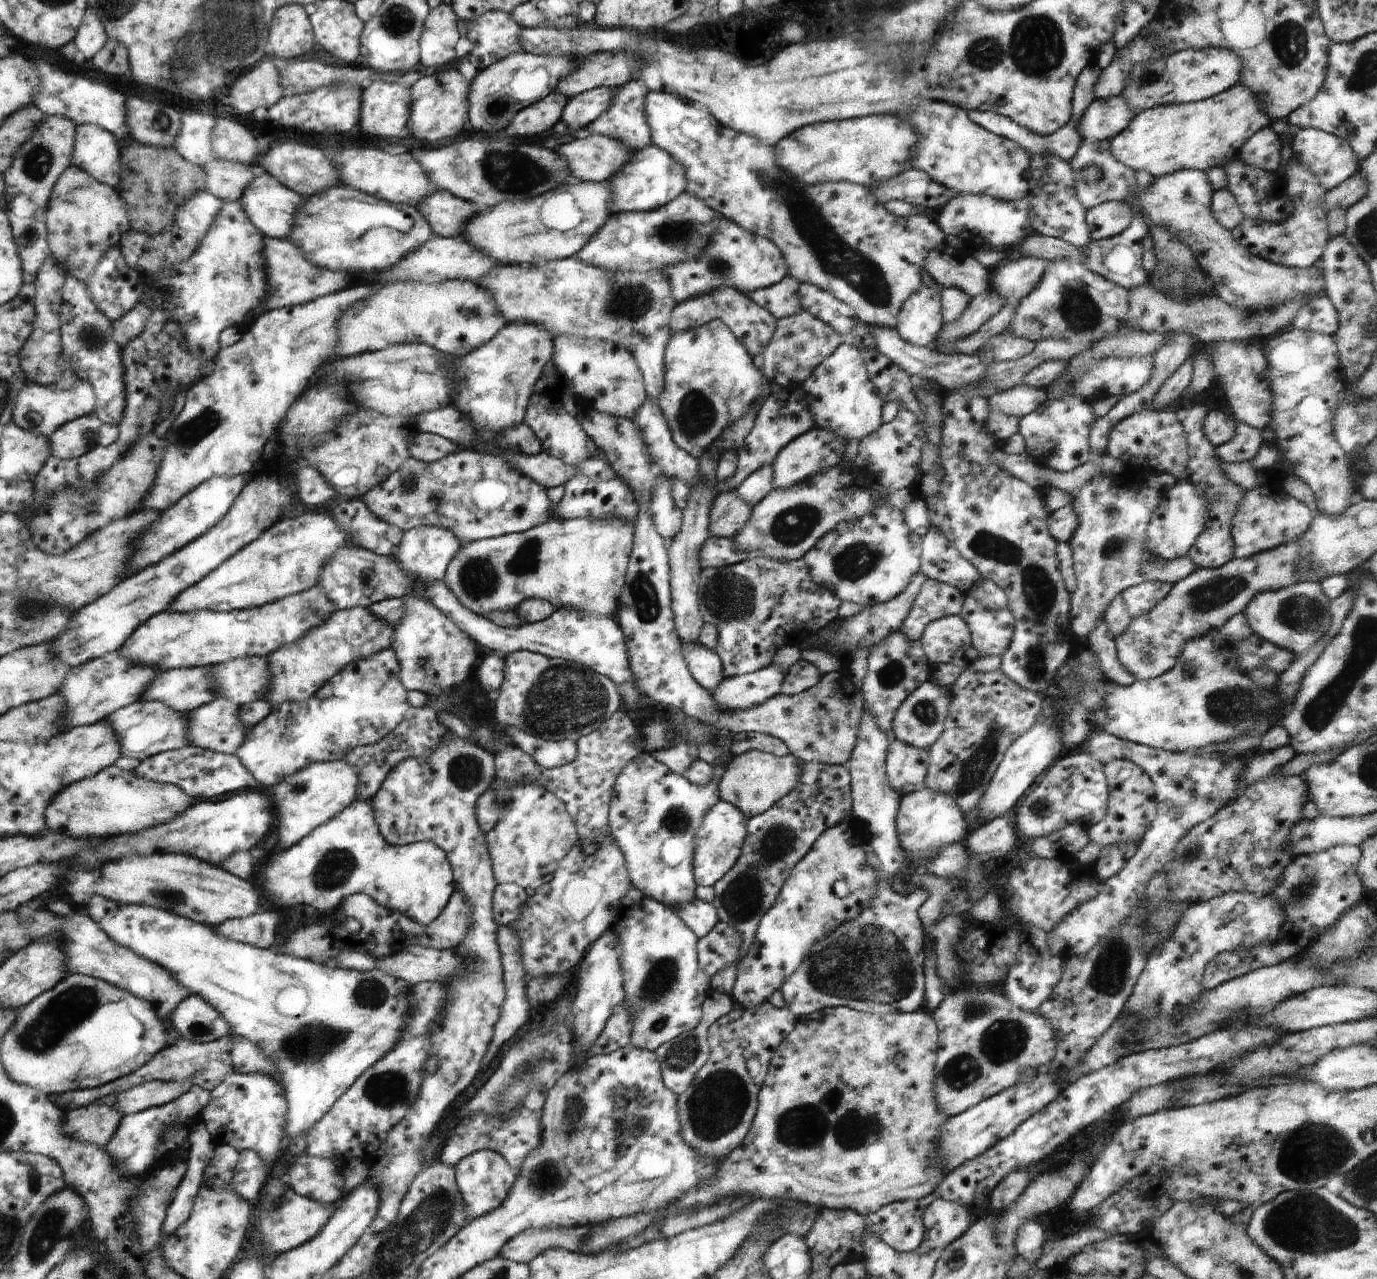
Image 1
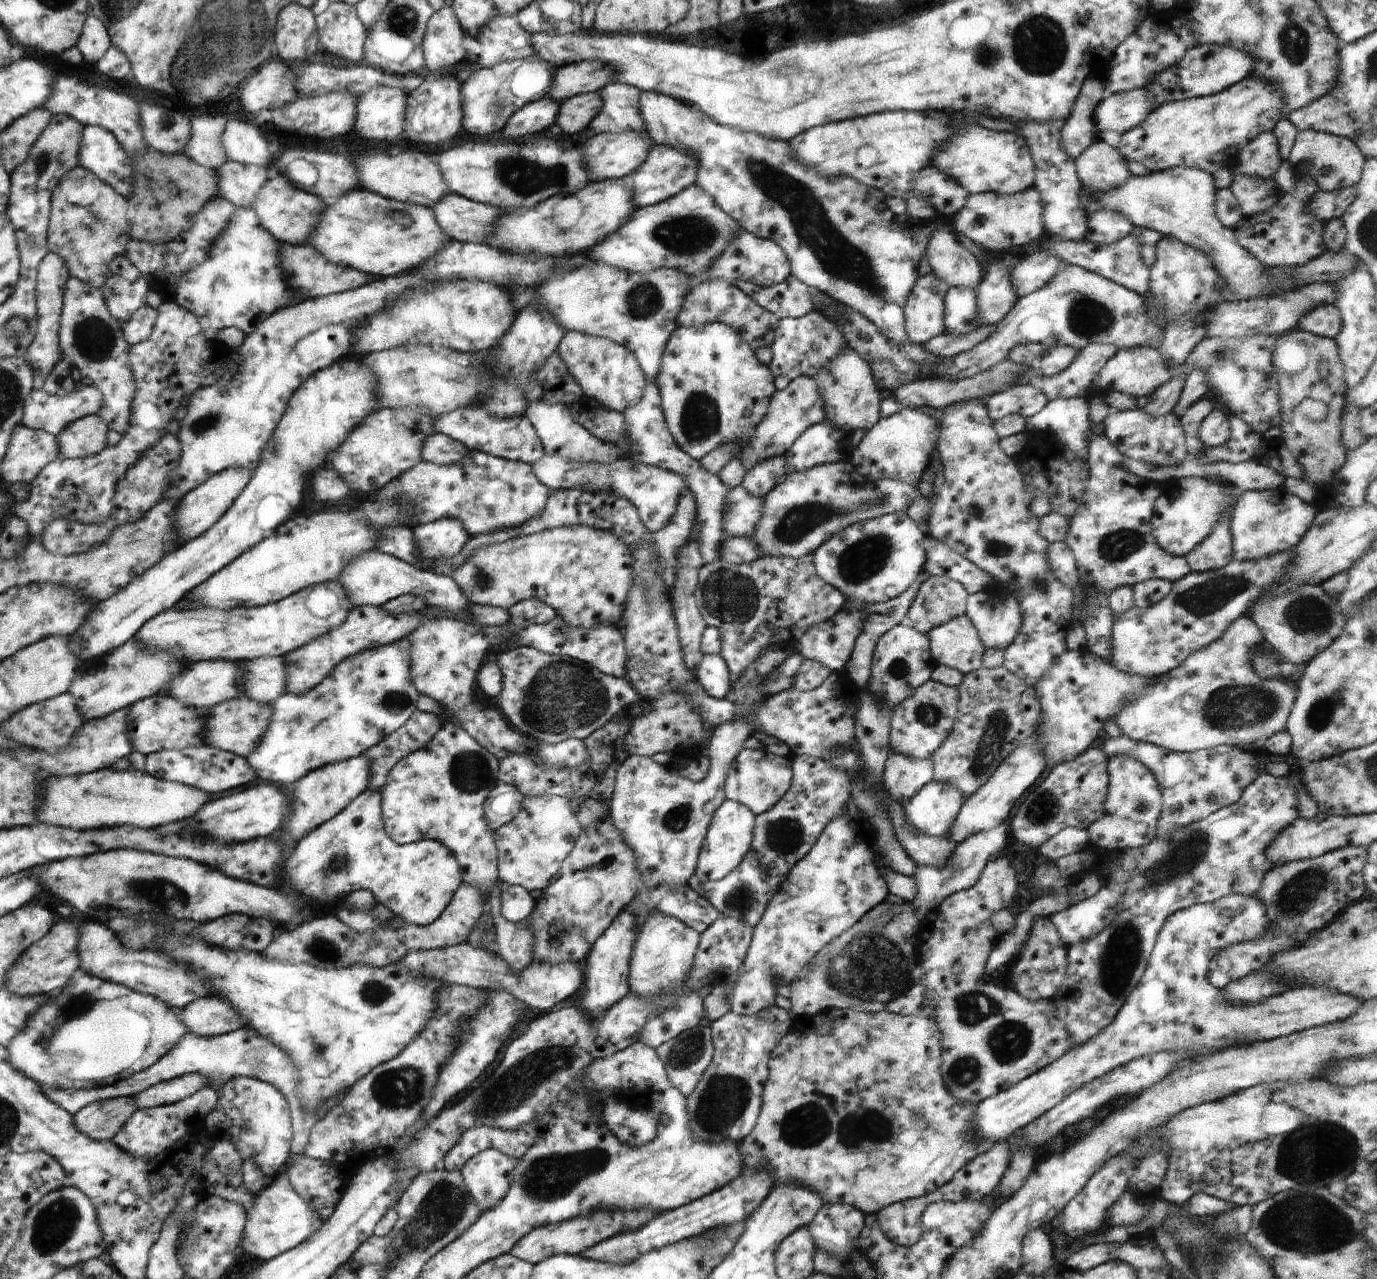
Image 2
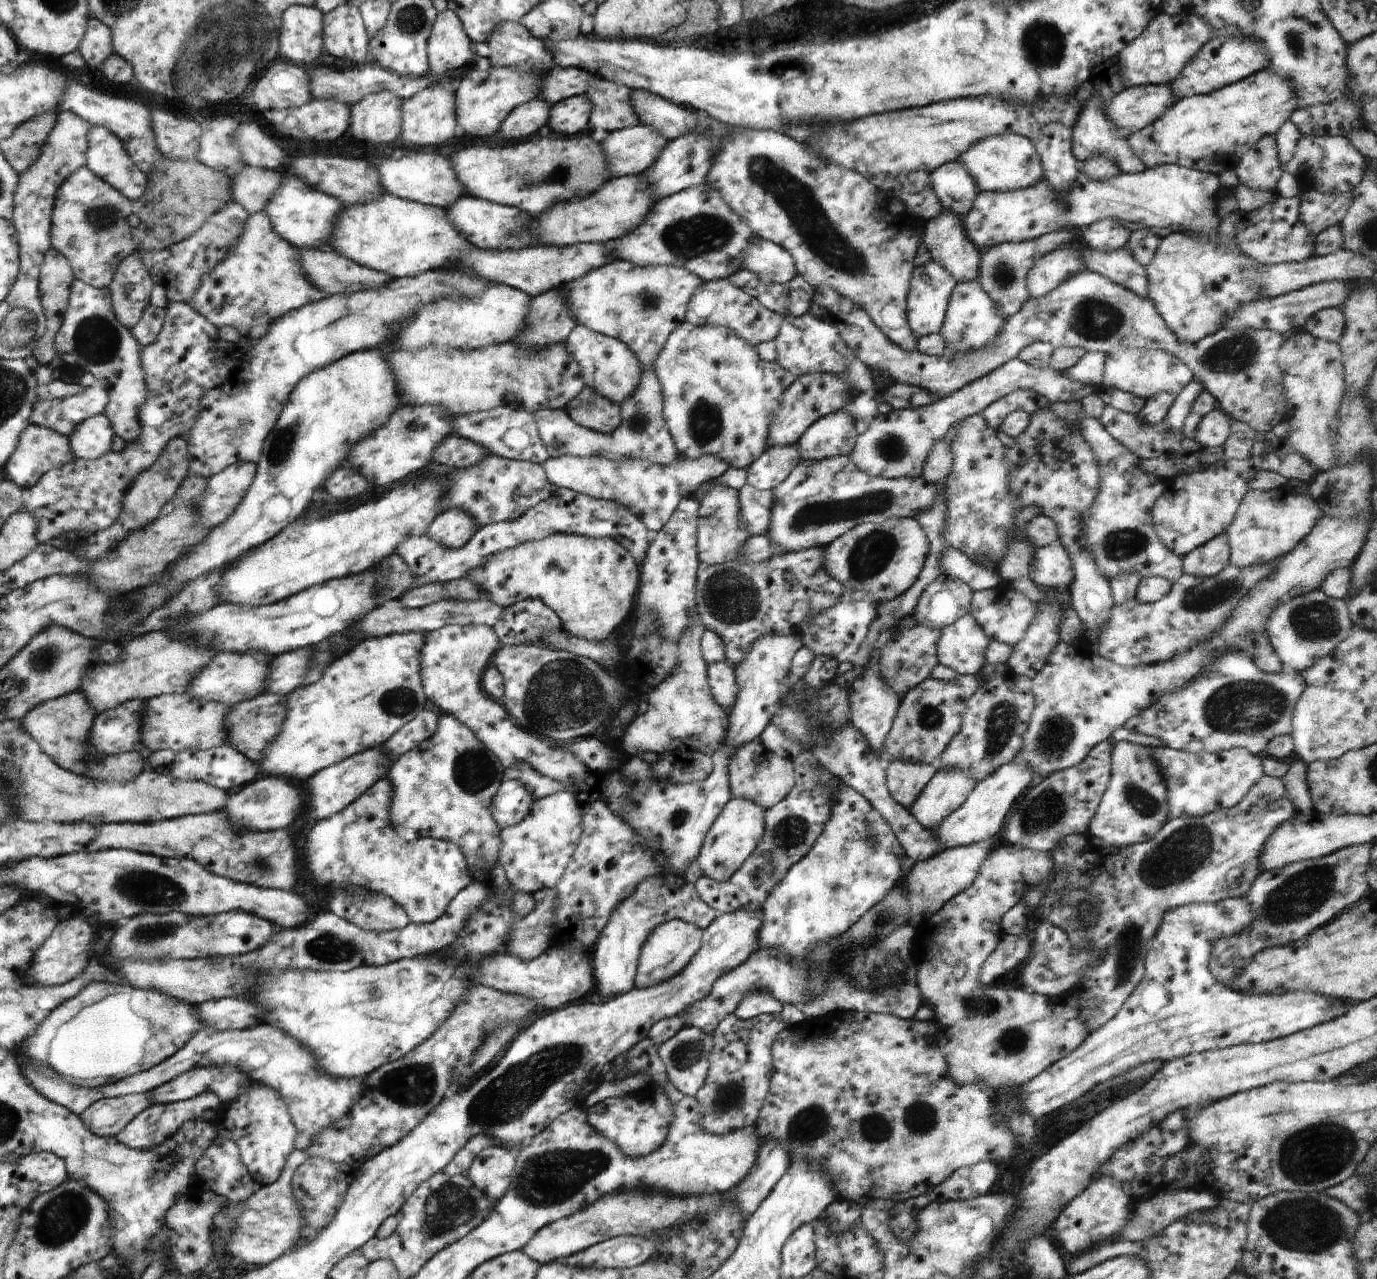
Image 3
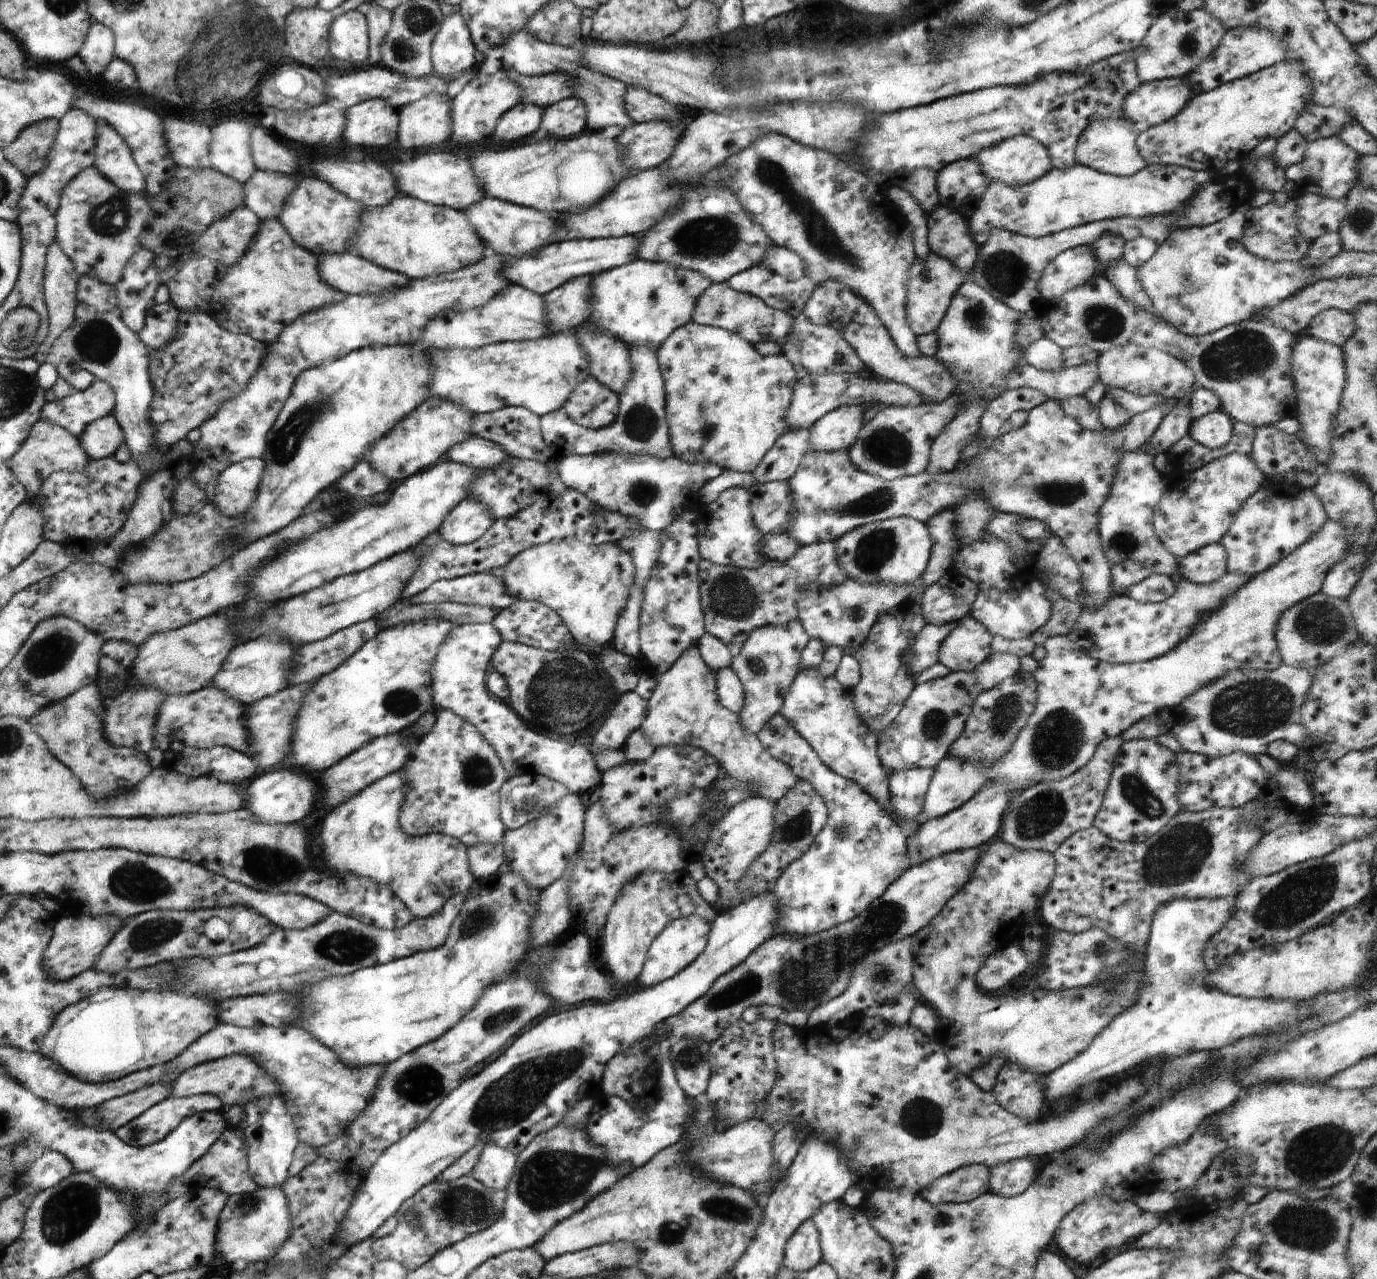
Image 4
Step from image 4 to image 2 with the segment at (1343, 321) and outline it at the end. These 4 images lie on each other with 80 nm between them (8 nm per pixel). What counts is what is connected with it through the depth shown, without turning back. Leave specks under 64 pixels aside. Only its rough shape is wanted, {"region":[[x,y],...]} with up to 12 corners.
{"region":[[1323,304],[1300,319],[1297,329],[1334,339],[1342,328],[1340,311]]}

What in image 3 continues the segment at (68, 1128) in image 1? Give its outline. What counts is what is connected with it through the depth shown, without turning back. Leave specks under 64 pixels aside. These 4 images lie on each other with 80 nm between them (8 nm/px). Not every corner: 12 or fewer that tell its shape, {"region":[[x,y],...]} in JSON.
{"region":[[150,1093],[100,1098],[80,1118],[115,1137],[152,1104]]}

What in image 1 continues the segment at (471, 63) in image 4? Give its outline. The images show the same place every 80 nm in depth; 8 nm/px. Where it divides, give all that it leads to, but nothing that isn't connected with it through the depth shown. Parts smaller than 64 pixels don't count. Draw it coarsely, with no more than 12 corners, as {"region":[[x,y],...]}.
{"region":[[441,3],[423,24],[425,67],[450,65],[460,34],[457,14]]}

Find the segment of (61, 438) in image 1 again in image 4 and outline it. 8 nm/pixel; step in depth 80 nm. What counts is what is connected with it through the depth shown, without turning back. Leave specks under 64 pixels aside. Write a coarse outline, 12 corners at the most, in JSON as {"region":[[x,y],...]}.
{"region":[[114,414],[79,436],[92,459],[114,456],[124,442]]}

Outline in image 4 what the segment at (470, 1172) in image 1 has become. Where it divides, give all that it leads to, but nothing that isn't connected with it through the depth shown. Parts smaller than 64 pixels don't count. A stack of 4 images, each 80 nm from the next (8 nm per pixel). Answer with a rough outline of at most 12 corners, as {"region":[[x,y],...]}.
{"region":[[486,1143],[471,1175],[489,1189],[510,1186],[517,1155]]}

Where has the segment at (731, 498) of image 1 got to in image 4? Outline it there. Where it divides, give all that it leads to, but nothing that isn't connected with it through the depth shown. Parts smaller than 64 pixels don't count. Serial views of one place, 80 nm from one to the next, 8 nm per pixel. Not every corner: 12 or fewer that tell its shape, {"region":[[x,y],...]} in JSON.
{"region":[[788,481],[752,484],[751,509],[763,535],[791,532]]}

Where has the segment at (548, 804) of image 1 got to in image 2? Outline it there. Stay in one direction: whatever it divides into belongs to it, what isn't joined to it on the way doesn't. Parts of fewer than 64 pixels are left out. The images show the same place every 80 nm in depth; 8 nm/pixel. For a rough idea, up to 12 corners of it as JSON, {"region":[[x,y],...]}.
{"region":[[525,797],[494,830],[499,880],[544,890],[582,824],[567,798]]}

